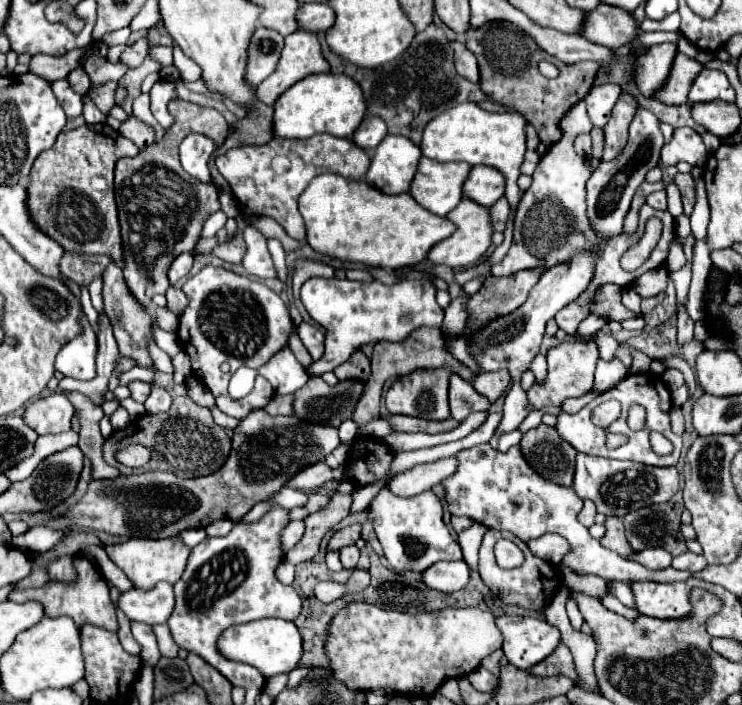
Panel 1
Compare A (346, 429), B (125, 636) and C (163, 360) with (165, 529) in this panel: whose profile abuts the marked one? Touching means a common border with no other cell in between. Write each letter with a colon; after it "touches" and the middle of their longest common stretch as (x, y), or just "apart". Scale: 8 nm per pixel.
A: touches (338, 435)
B: apart
C: apart

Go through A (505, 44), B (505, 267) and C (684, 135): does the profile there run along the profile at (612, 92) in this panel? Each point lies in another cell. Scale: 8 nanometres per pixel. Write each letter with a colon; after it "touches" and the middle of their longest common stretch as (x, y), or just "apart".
A: touches (589, 90)
B: touches (587, 113)
C: apart

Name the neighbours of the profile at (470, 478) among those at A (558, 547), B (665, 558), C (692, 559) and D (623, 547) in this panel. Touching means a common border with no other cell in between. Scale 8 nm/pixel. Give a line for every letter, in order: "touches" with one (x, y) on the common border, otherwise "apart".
A: touches (557, 534)
B: touches (646, 566)
C: touches (682, 569)
D: touches (612, 551)

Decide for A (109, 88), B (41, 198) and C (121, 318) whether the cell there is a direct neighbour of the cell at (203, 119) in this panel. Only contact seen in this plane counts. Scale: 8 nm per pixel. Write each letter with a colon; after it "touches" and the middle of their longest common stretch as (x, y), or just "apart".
A: apart
B: touches (116, 204)
C: touches (131, 293)

